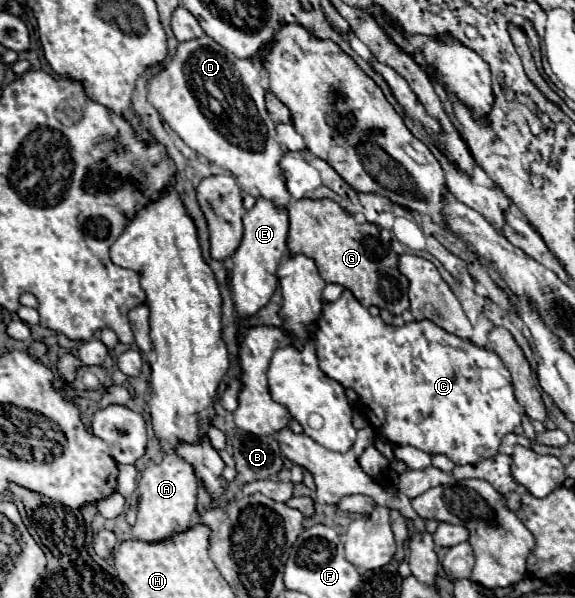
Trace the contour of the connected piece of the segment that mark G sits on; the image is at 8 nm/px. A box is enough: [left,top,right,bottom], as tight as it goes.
[288,198,408,316]

